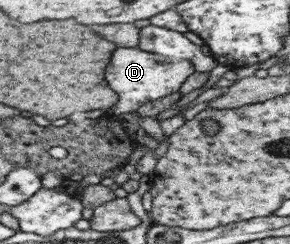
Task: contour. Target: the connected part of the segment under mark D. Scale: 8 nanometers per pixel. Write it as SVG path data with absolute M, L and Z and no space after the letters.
M119 47L113 51L111 63L107 65L107 71L105 71L105 79L107 79L109 87L119 97L119 101L115 103L115 109L111 109L111 111L128 114L147 101L155 101L155 99L161 99L161 97L175 93L183 85L183 81L194 71L193 64L187 59L158 63L153 59L153 55L147 51L139 50L139 48Z

